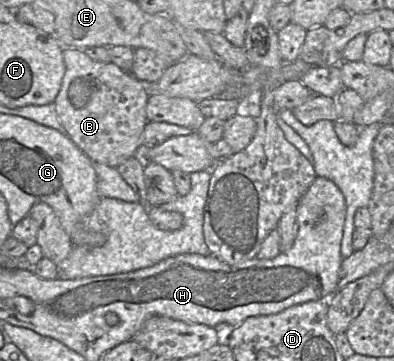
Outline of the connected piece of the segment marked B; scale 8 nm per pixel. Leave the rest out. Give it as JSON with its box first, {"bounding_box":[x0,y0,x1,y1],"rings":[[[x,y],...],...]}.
{"bounding_box":[54,48,150,168],"rings":[[[64,48],[63,59],[65,74],[54,104],[57,117],[68,137],[89,157],[98,162],[116,168],[127,159],[141,153],[141,135],[148,122],[146,104],[150,91],[144,83],[130,73],[123,71],[112,62],[96,62],[84,50]]]}

